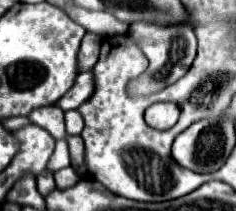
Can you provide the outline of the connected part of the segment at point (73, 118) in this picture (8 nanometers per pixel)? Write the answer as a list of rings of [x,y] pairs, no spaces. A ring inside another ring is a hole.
[[[77,110],[65,112],[65,130],[67,134],[79,134],[83,130],[83,118]]]

